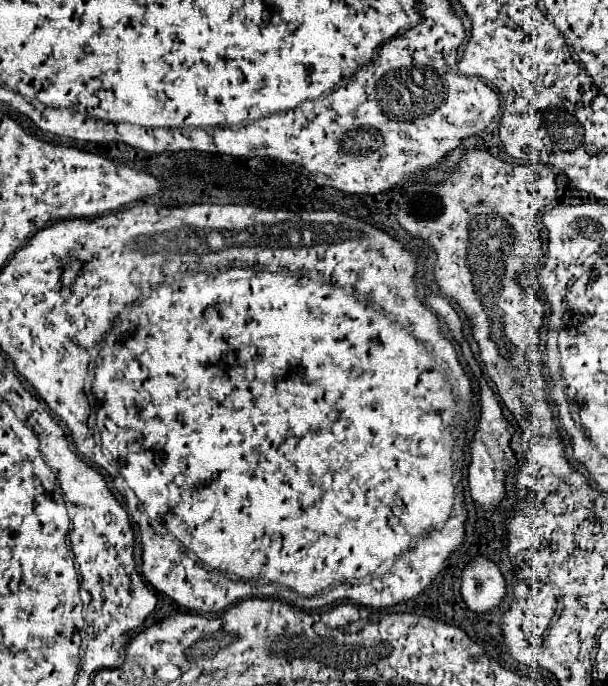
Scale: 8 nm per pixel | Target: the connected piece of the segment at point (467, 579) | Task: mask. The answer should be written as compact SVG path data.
M479 555L463 571L461 593L467 607L483 615L501 605L507 595L507 589L499 567L487 557Z

